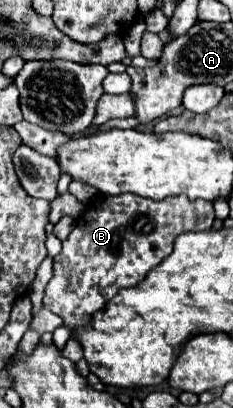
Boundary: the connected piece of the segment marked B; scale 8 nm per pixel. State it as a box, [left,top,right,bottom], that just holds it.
[43,195,215,329]

